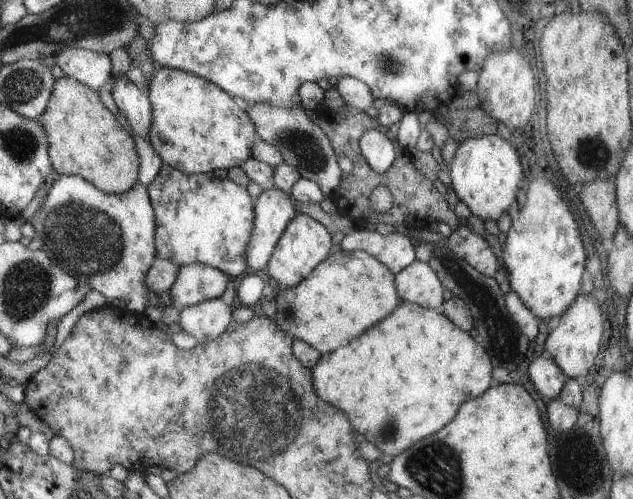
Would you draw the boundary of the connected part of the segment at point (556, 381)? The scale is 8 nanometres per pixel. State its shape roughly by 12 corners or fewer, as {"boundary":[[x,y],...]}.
{"boundary":[[534,357],[528,377],[545,404],[567,378],[551,359]]}

